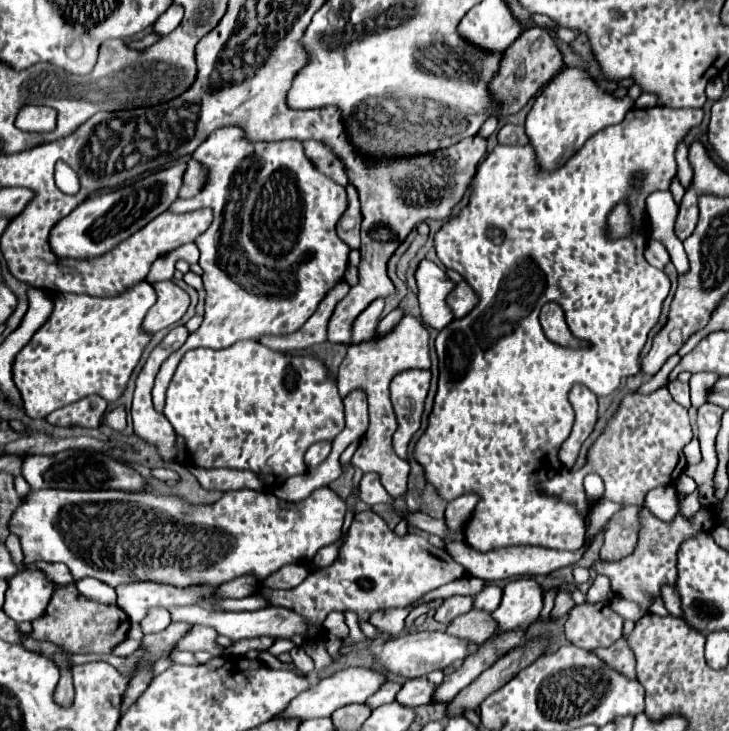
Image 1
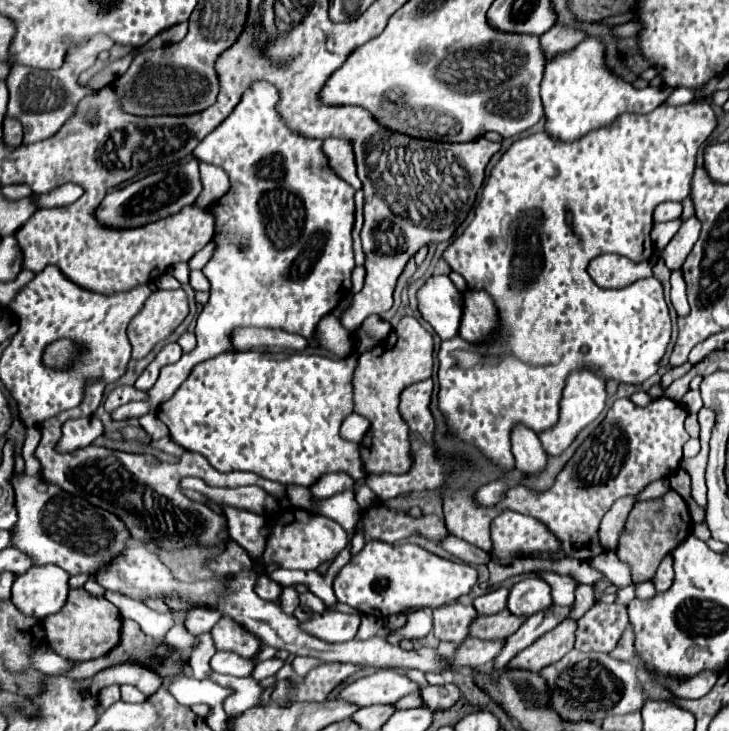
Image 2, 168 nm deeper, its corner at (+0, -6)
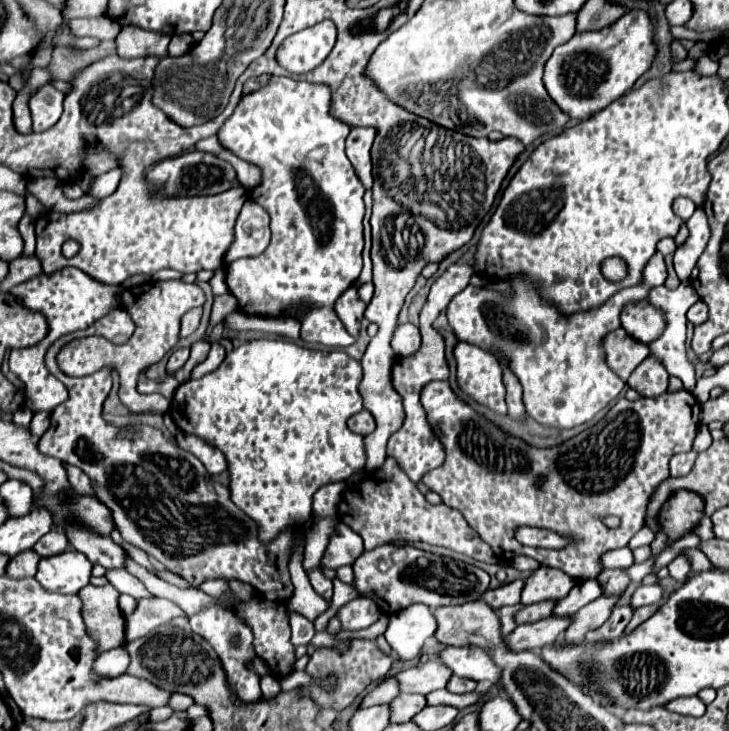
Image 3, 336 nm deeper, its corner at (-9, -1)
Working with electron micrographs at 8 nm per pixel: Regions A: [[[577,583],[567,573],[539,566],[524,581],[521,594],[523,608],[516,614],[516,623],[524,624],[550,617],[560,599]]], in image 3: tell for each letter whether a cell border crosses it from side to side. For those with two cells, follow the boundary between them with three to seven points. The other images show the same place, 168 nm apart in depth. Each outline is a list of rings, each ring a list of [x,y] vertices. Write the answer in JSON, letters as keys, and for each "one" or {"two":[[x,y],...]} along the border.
{"A":{"two":[[558,601],[554,599],[540,600],[523,607]]}}

